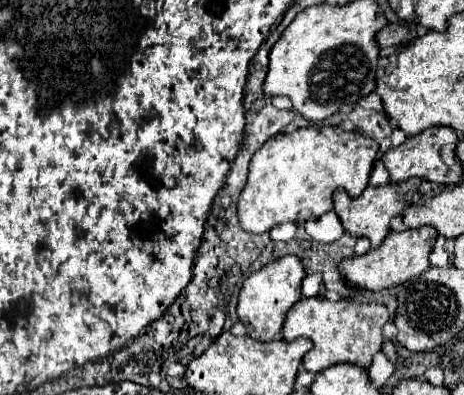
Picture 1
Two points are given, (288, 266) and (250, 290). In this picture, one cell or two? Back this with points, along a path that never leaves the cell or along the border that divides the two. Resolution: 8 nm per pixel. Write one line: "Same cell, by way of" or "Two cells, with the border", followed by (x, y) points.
Same cell, by way of (267, 291)

